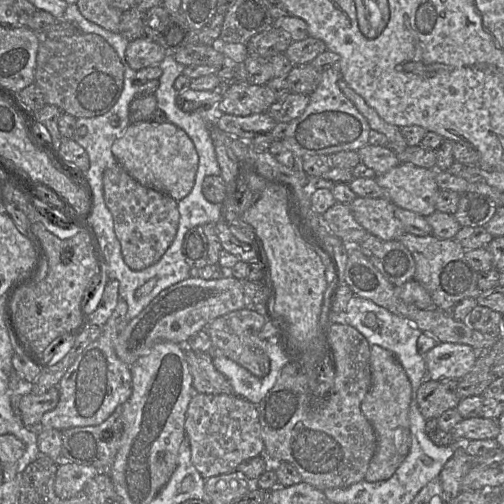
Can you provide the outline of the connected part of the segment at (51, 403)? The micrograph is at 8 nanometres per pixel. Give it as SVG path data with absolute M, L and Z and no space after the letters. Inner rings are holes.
M53 387L46 393L24 394L19 403L20 417L26 427L34 427L41 422L42 416L53 410L59 402L59 389Z

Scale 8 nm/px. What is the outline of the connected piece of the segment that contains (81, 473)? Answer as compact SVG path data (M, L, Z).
M61 461L54 483L55 494L60 499L73 498L83 492L86 483L98 473L99 471L93 466Z

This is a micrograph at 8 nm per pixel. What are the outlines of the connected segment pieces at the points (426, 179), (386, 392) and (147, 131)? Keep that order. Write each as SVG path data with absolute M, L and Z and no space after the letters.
M399 163L374 178L395 206L427 217L436 211L439 187L435 170Z
M371 346L369 364L371 387L360 408L375 434L376 449L364 476L366 482L374 483L391 478L409 453L411 384L396 356L385 348Z
M166 121L131 123L112 145L117 163L141 185L180 201L193 189L199 157L192 140L179 127Z

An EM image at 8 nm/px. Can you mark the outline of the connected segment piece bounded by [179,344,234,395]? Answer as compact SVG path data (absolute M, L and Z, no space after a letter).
M186 344L179 345L183 345L185 358L193 377L195 393L234 394L226 377L215 368L212 351L210 353L196 352Z

